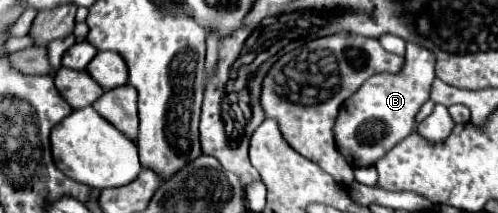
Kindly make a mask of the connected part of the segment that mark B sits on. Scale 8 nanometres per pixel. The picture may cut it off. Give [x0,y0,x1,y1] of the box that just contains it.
[334,42,434,168]

